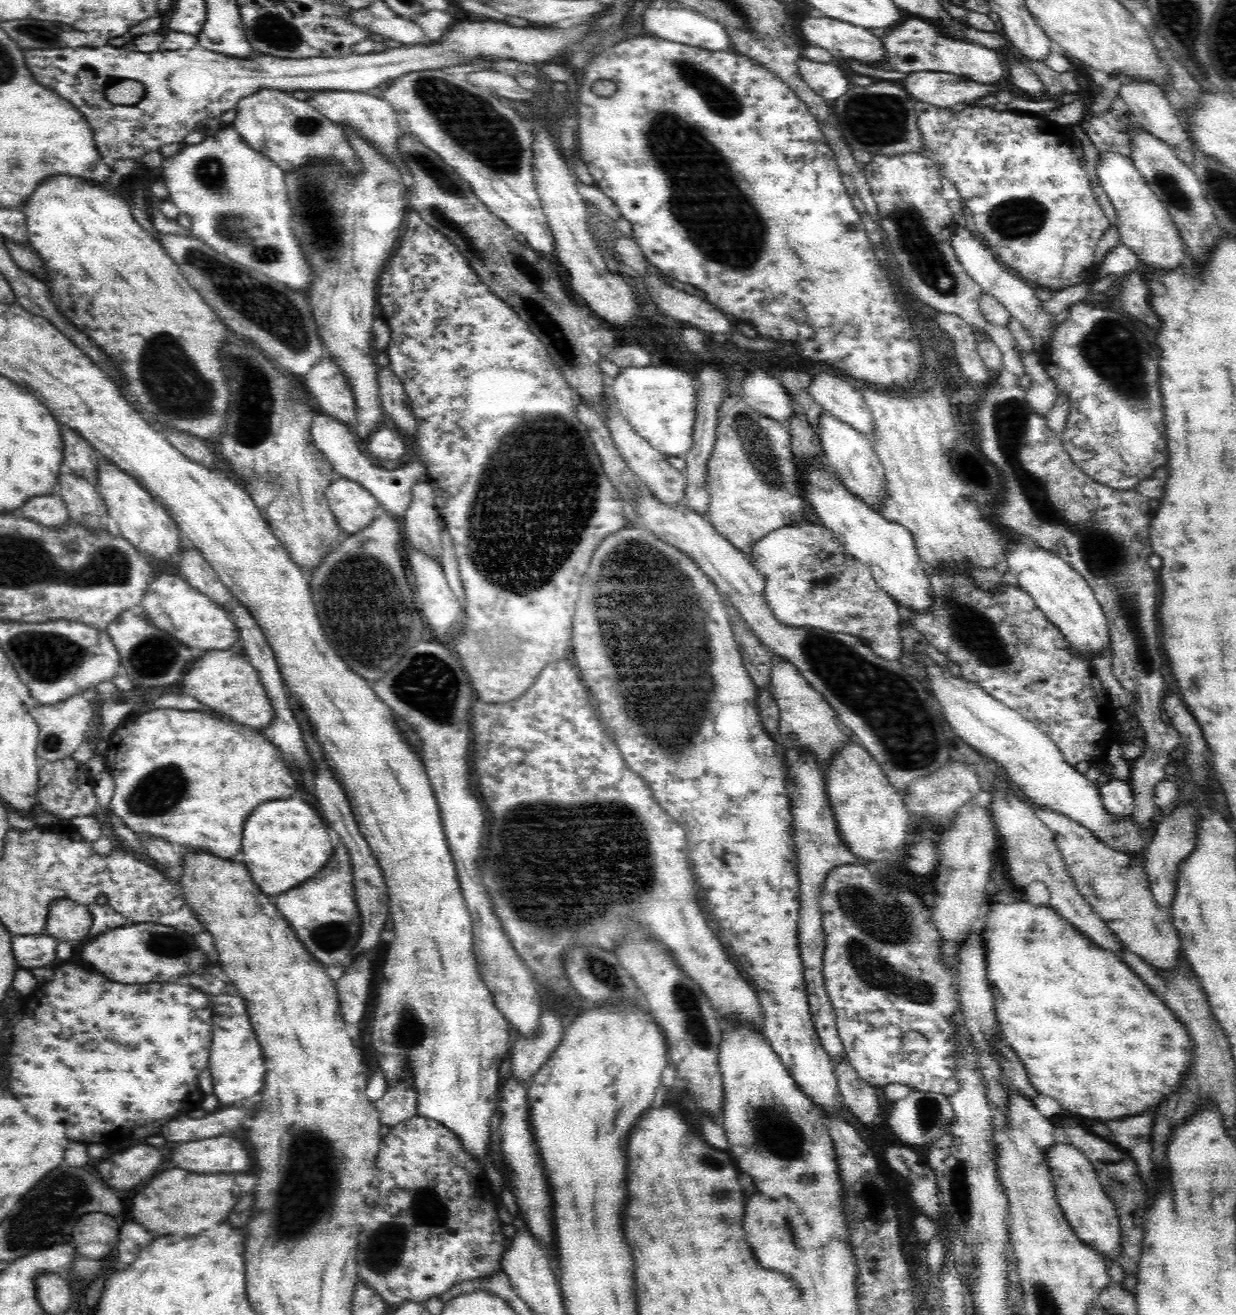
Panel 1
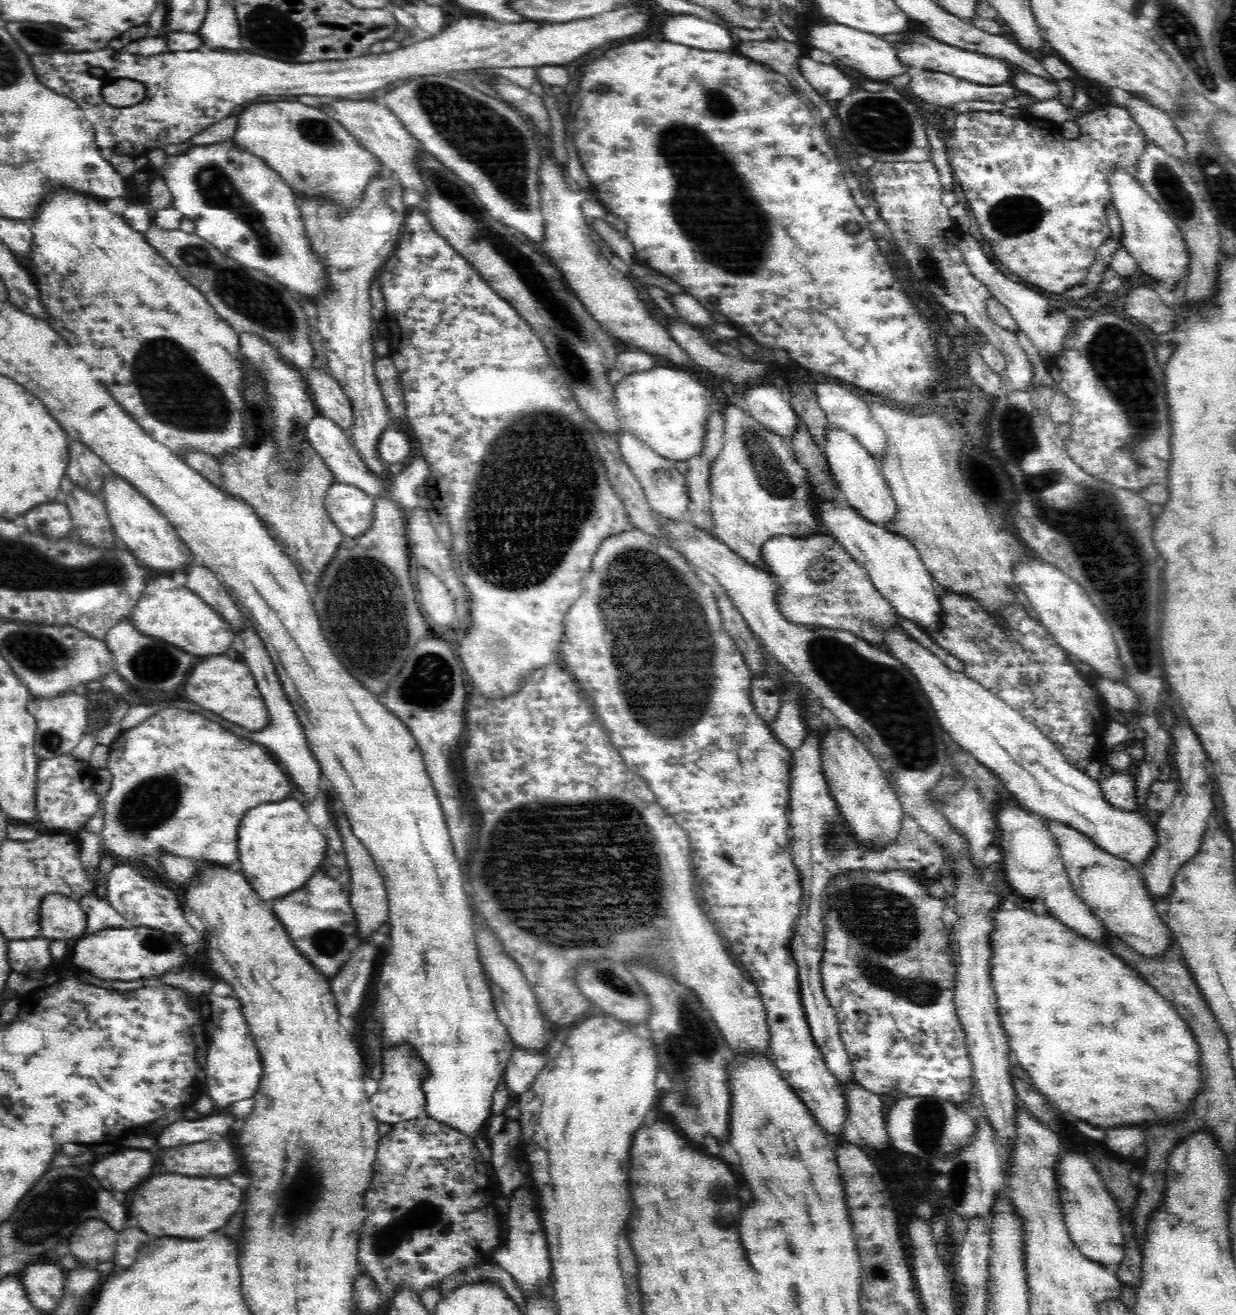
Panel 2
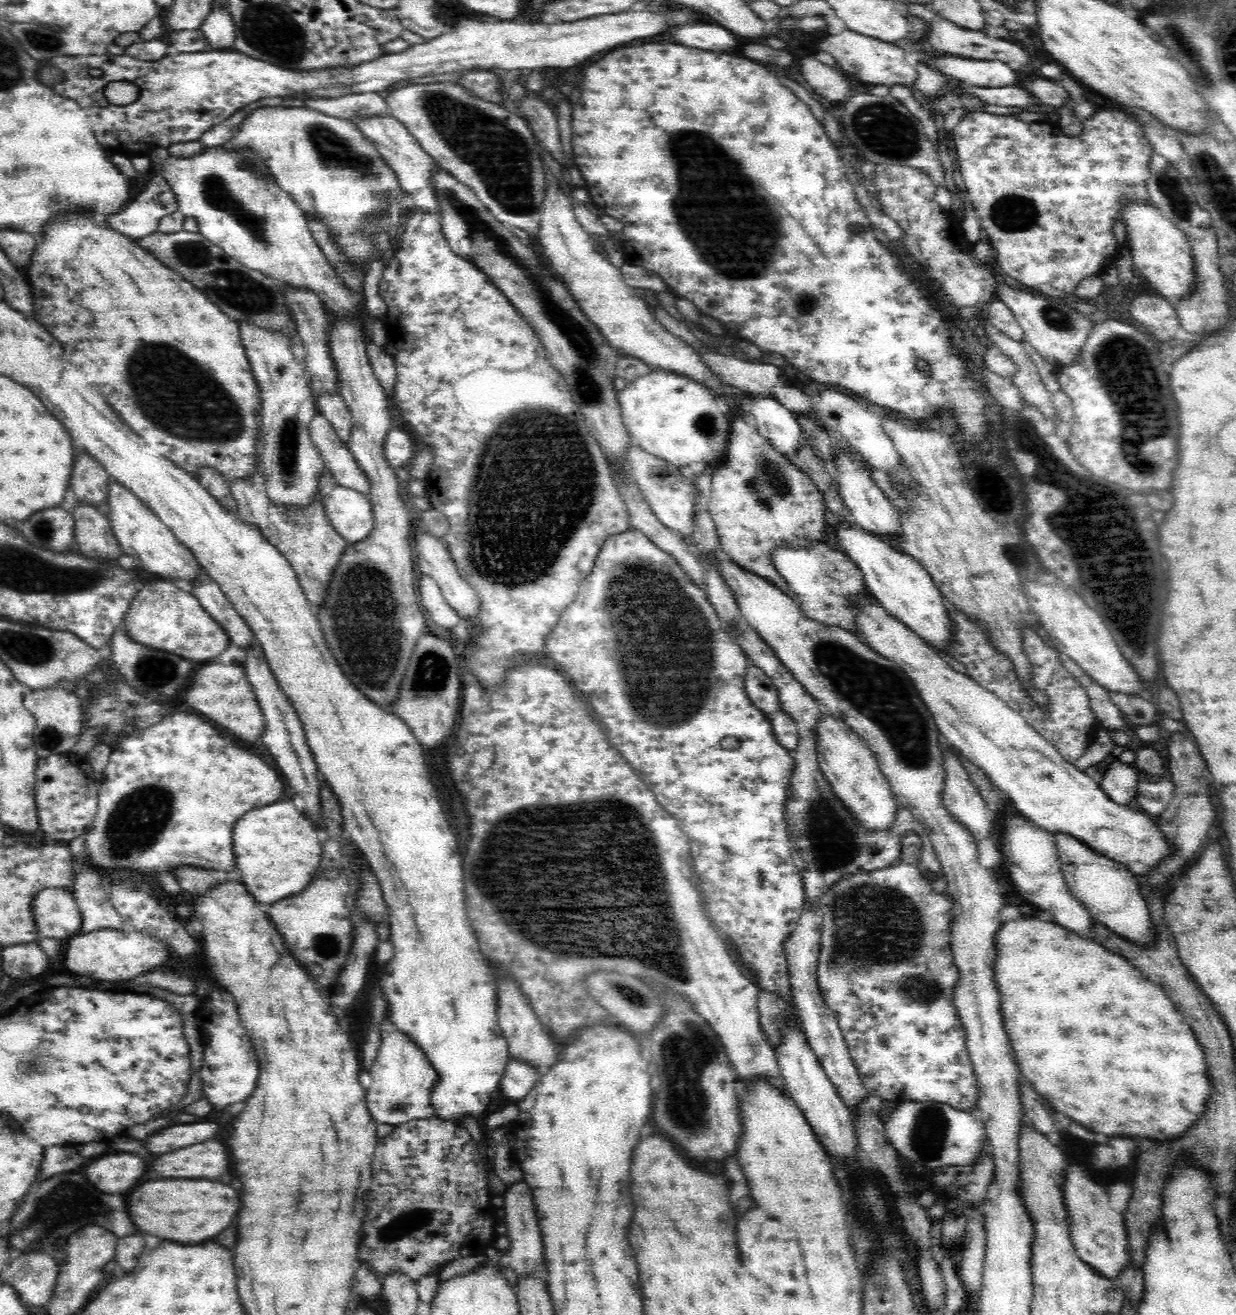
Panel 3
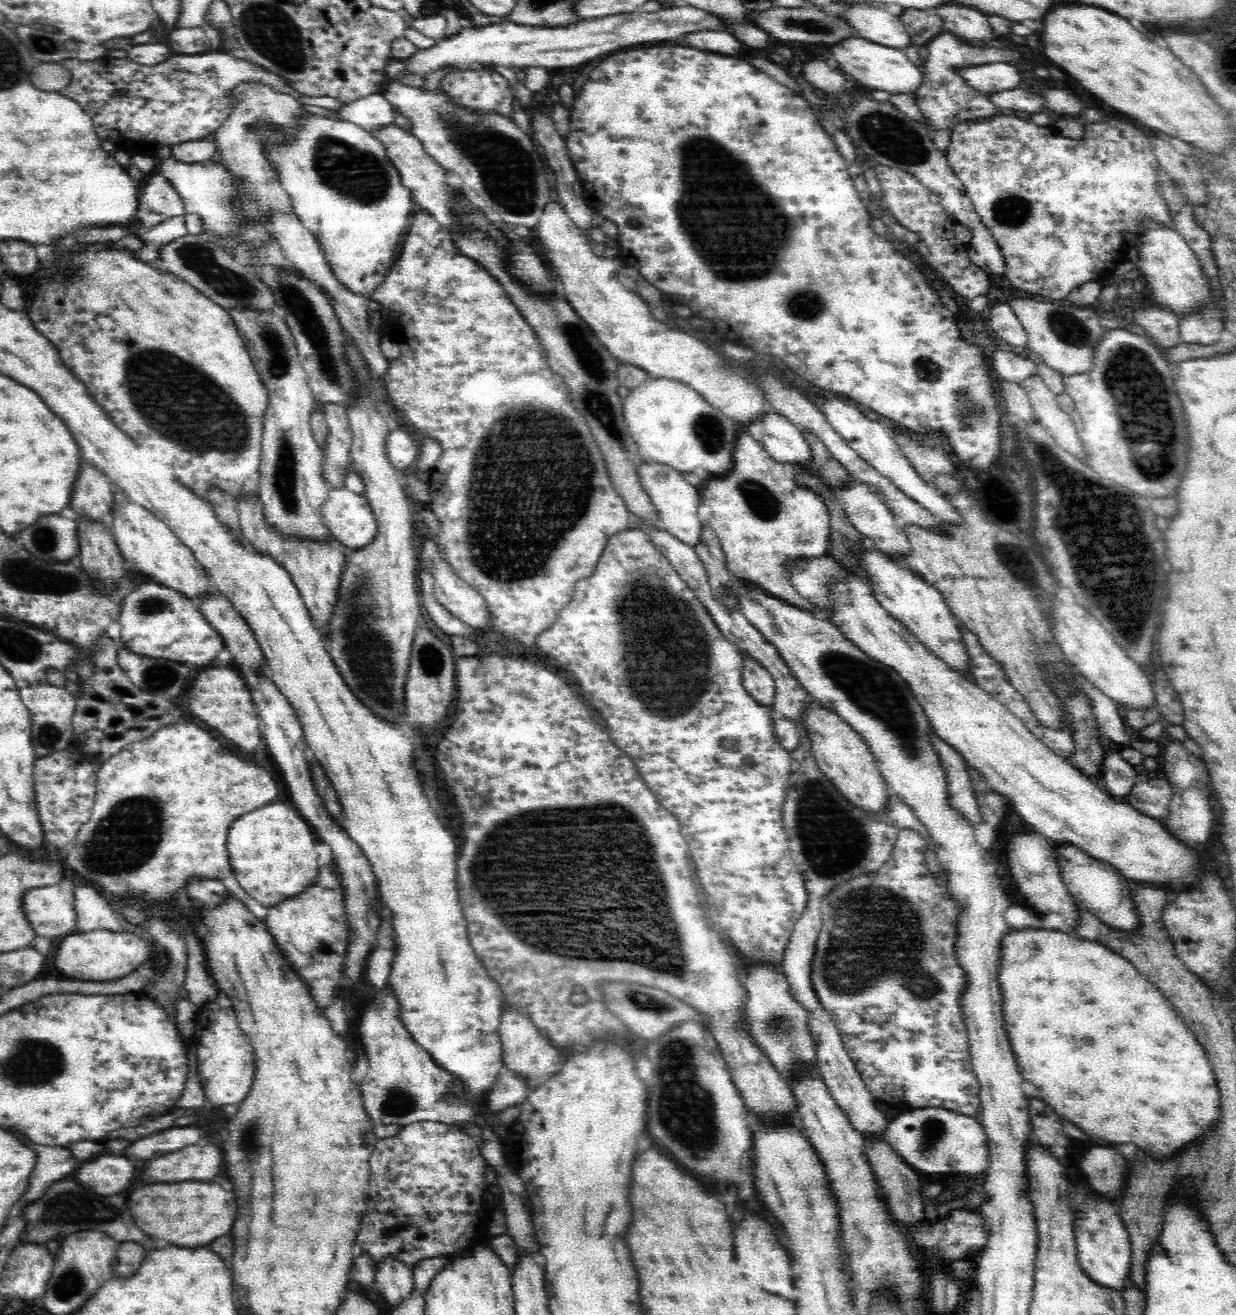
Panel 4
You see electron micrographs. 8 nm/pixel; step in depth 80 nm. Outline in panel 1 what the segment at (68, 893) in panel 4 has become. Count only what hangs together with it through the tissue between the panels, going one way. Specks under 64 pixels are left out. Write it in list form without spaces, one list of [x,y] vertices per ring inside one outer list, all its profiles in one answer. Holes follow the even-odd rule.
[[[54,899],[48,906],[42,934],[75,944],[86,939],[91,924],[92,917],[86,905],[68,899]]]

